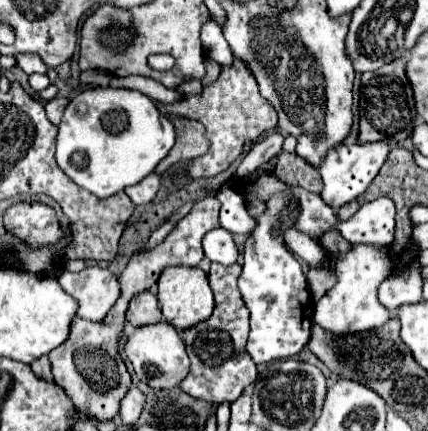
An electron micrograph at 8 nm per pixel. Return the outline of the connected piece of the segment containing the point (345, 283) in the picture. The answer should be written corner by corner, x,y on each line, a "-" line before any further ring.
358,243
356,249
348,249
342,255
336,255
330,261
330,269
336,275
336,285
314,303
314,323
320,325
326,333
334,335
334,339
346,339
382,327
388,321
388,313
378,301
378,287
392,275
394,269
388,249

